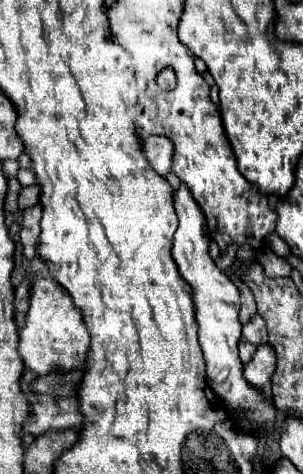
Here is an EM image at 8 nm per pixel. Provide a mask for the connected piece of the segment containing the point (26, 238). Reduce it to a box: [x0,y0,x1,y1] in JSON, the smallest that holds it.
[19,204,43,258]

